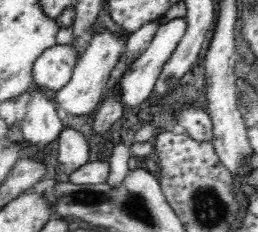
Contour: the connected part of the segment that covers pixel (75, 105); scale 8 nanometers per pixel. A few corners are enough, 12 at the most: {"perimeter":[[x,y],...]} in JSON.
{"perimeter":[[108,30],[93,36],[71,79],[53,92],[56,111],[89,114],[125,52]]}

